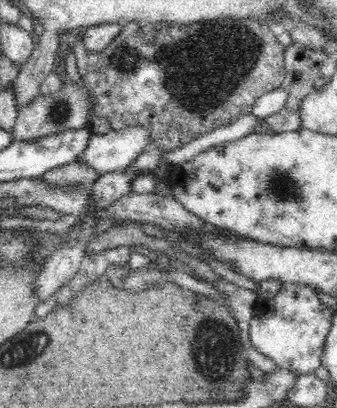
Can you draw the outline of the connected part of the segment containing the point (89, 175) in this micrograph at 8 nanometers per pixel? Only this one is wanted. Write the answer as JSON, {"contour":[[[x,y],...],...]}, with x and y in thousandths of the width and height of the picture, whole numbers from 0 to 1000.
{"contour":[[[226,395],[178,404],[166,414],[148,414],[125,434],[113,434],[113,441],[184,458],[249,451],[249,458],[264,463],[297,434],[300,429],[285,417],[267,414],[267,407],[255,407],[255,402],[231,402]]]}

